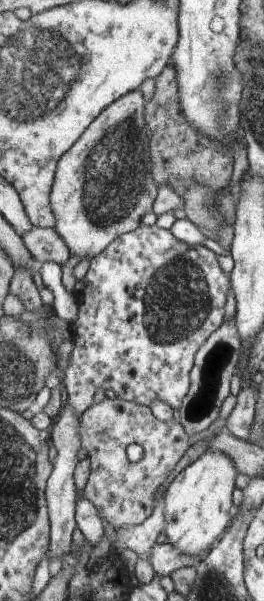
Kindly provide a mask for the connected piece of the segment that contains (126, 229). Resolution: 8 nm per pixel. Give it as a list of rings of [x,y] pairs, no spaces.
[[[140,89],[127,93],[122,96],[118,101],[109,105],[98,117],[93,121],[90,128],[86,130],[81,138],[75,143],[75,146],[64,154],[64,157],[58,164],[58,170],[55,177],[54,188],[51,195],[51,204],[55,211],[55,216],[58,218],[56,225],[57,232],[65,239],[70,251],[73,255],[79,256],[81,259],[86,258],[93,260],[98,257],[112,242],[117,238],[137,230],[141,226],[141,218],[145,214],[155,210],[155,202],[159,202],[159,183],[155,178],[155,170],[152,166],[152,148],[151,137],[146,131],[146,101],[143,92]]]

